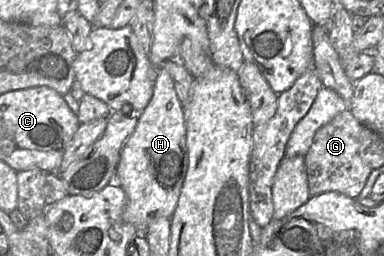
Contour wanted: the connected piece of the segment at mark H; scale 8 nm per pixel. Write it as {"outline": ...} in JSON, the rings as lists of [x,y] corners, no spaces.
{"outline":[[[158,68],[151,101],[140,114],[137,126],[126,141],[116,172],[120,186],[127,196],[123,214],[126,222],[142,232],[154,216],[173,216],[180,197],[188,167],[184,107],[176,93],[168,71]]]}

